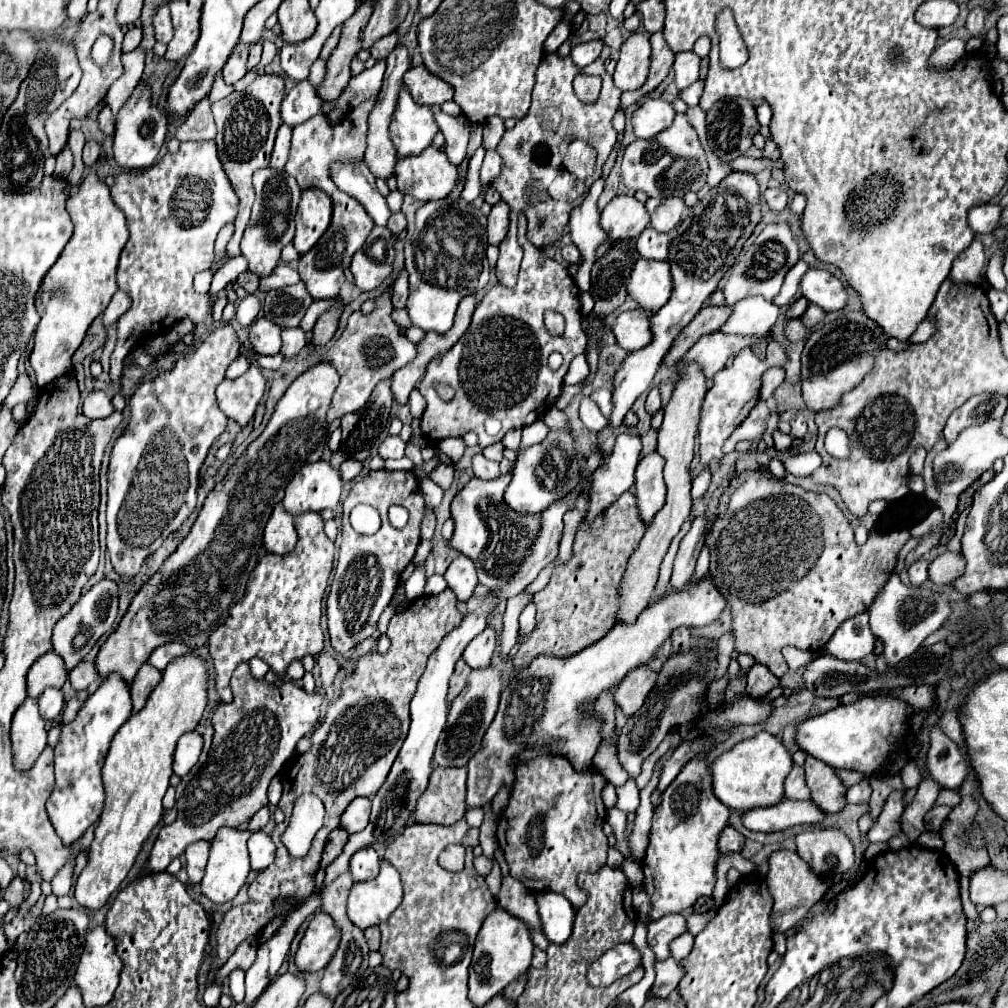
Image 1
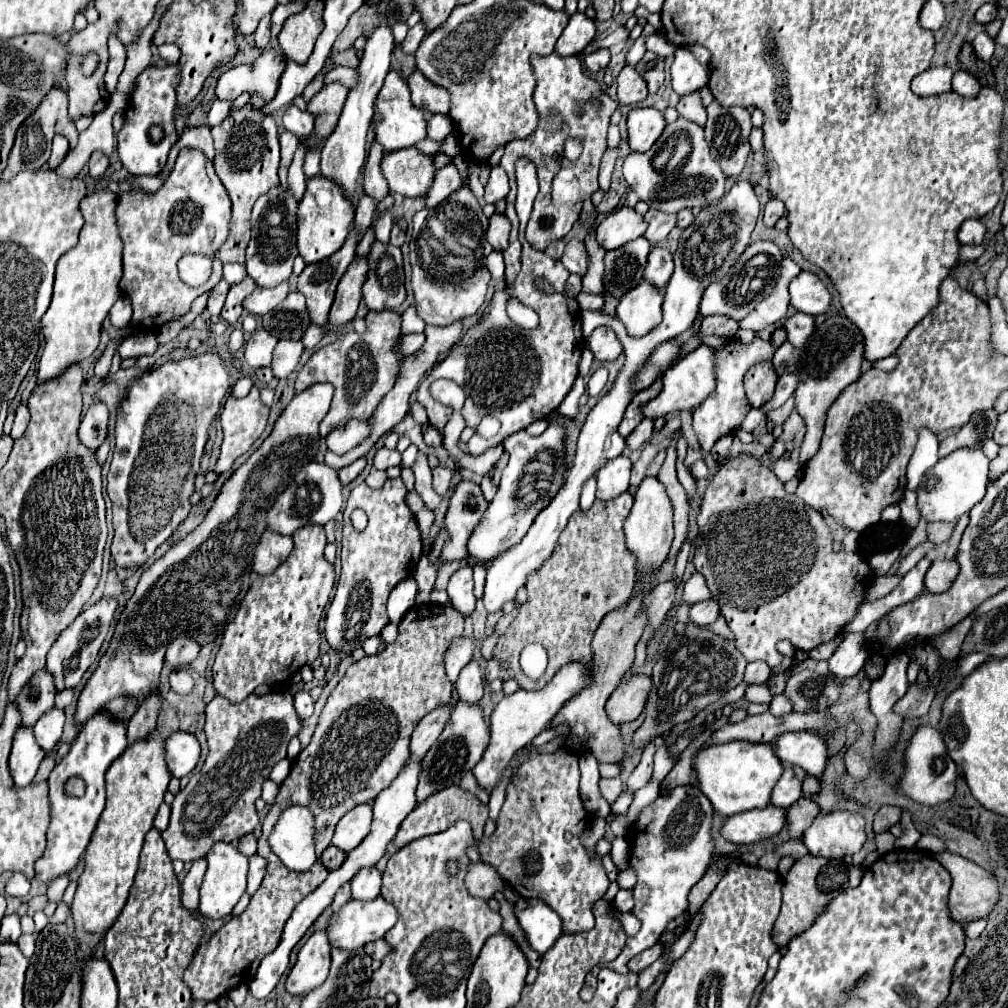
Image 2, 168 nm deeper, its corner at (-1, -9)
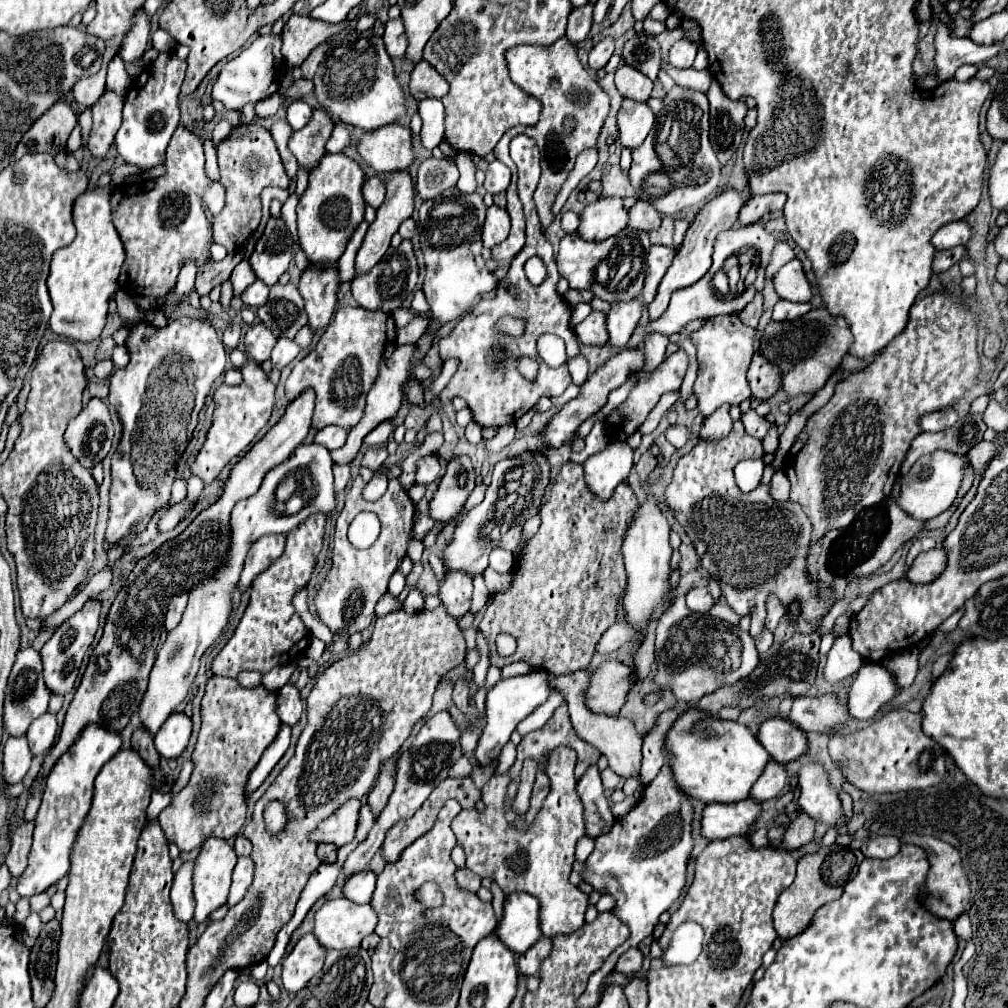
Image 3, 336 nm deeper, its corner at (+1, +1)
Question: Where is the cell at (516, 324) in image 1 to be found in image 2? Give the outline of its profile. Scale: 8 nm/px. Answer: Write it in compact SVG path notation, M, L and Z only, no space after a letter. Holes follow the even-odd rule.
M520 159L516 163L516 179L518 179L518 195L516 195L516 213L518 213L518 219L520 219L520 243L522 243L522 271L518 275L518 285L514 287L514 295L528 307L532 307L540 319L538 327L536 329L522 329L518 327L514 321L510 321L510 317L506 315L506 301L508 301L508 291L502 289L502 291L496 291L490 305L486 307L482 319L466 331L466 335L460 339L460 343L432 369L428 371L428 375L424 377L424 381L420 383L418 387L418 403L422 403L428 411L428 419L430 419L430 425L438 431L442 431L448 423L448 419L452 417L452 409L450 407L444 407L440 405L438 401L434 401L428 393L428 387L432 381L436 379L452 379L454 383L458 383L464 391L466 391L466 403L462 407L462 417L466 419L466 425L476 429L480 425L480 421L488 415L496 417L500 421L500 431L494 439L482 439L478 437L478 433L472 435L472 453L474 457L482 455L486 449L490 447L496 447L500 445L506 437L518 433L520 429L526 429L528 425L532 425L534 421L538 419L546 419L552 411L558 409L558 405L564 401L566 393L570 391L574 379L578 377L578 361L580 361L580 355L582 355L582 349L584 349L584 337L582 337L582 323L580 323L580 307L576 303L576 299L568 299L564 295L566 291L566 279L570 277L570 273L566 271L566 267L560 263L560 261L554 261L552 257L548 257L546 253L542 251L534 251L528 241L524 239L524 229L526 229L526 223L528 223L528 217L532 213L532 203L536 199L536 193L538 193L538 181L536 181L536 167L532 167L532 163L528 163L528 159ZM542 279L546 283L552 285L552 293L546 293L542 289L538 289L536 281Z

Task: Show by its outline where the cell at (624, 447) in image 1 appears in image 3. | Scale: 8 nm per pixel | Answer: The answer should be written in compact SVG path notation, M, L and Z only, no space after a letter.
M612 441L608 447L600 453L590 455L590 459L584 461L584 479L590 491L606 501L612 497L614 489L626 481L628 473L632 469L632 449L628 443Z

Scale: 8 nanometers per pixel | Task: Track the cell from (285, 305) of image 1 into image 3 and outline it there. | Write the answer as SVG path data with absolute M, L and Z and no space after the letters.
M292 283L272 285L268 303L258 309L258 319L276 337L294 339L294 335L306 325L304 301L298 293L298 287Z

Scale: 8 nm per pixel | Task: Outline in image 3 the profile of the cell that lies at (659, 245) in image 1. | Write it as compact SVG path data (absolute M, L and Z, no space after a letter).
M652 245L650 253L648 253L648 275L644 281L644 291L642 291L642 299L644 303L652 303L656 297L656 289L666 273L666 269L670 267L674 259L674 249L672 247L664 247L664 245Z

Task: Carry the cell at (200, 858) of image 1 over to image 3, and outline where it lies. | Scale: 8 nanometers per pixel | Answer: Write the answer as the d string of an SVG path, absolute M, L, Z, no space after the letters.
M192 861L184 863L176 875L174 875L174 883L172 883L172 907L174 907L174 915L178 917L178 921L188 923L192 919L194 913L194 897L192 897Z

